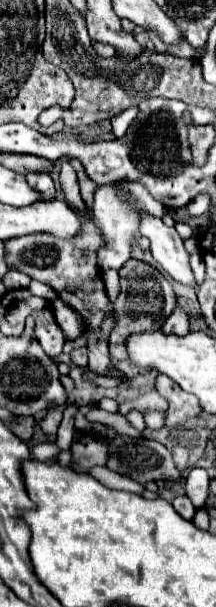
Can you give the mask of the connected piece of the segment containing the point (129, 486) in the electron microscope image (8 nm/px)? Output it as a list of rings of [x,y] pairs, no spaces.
[[[95,466],[91,468],[91,472],[103,486],[107,488],[113,488],[113,490],[125,490],[125,492],[135,492],[135,494],[141,494],[143,492],[143,486],[135,480],[127,480],[125,476],[119,476],[115,472],[111,472],[109,468],[101,468],[101,466]]]

